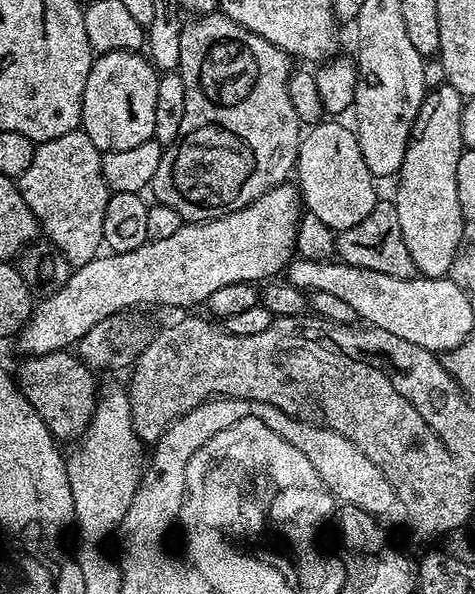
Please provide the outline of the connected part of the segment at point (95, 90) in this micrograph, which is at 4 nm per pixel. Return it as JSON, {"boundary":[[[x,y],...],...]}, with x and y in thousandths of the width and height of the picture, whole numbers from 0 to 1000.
{"boundary":[[[234,86],[211,89],[194,101],[187,133],[179,133],[171,215],[179,227],[187,227],[192,239],[208,249],[211,259],[272,254],[272,247],[297,247],[297,241],[324,232],[333,138],[335,123],[299,88]]]}

